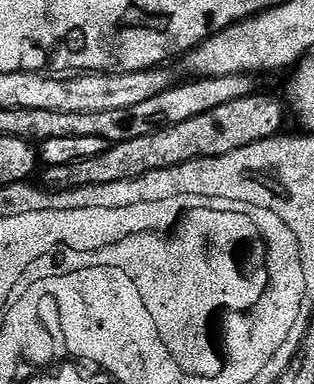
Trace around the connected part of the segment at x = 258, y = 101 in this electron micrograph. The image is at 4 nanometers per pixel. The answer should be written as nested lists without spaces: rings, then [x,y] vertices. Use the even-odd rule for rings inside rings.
[[[254,92],[248,98],[222,104],[222,108],[214,108],[210,112],[205,112],[203,116],[193,116],[183,124],[174,124],[170,128],[150,132],[150,136],[138,136],[138,140],[111,143],[108,150],[98,156],[74,160],[74,164],[44,166],[43,189],[59,192],[129,182],[150,172],[174,168],[203,158],[226,156],[230,152],[238,152],[238,148],[246,148],[267,138],[275,138],[283,131],[280,129],[284,126],[286,106],[281,99],[280,103],[278,99],[260,93]]]

